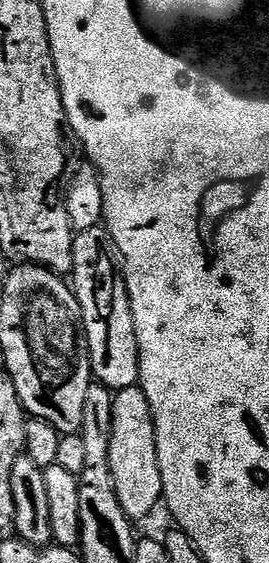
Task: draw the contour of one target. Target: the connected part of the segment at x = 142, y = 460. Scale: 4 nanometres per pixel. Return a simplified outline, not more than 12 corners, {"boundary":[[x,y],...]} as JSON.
{"boundary":[[113,396],[110,468],[126,518],[163,502],[150,406]]}

